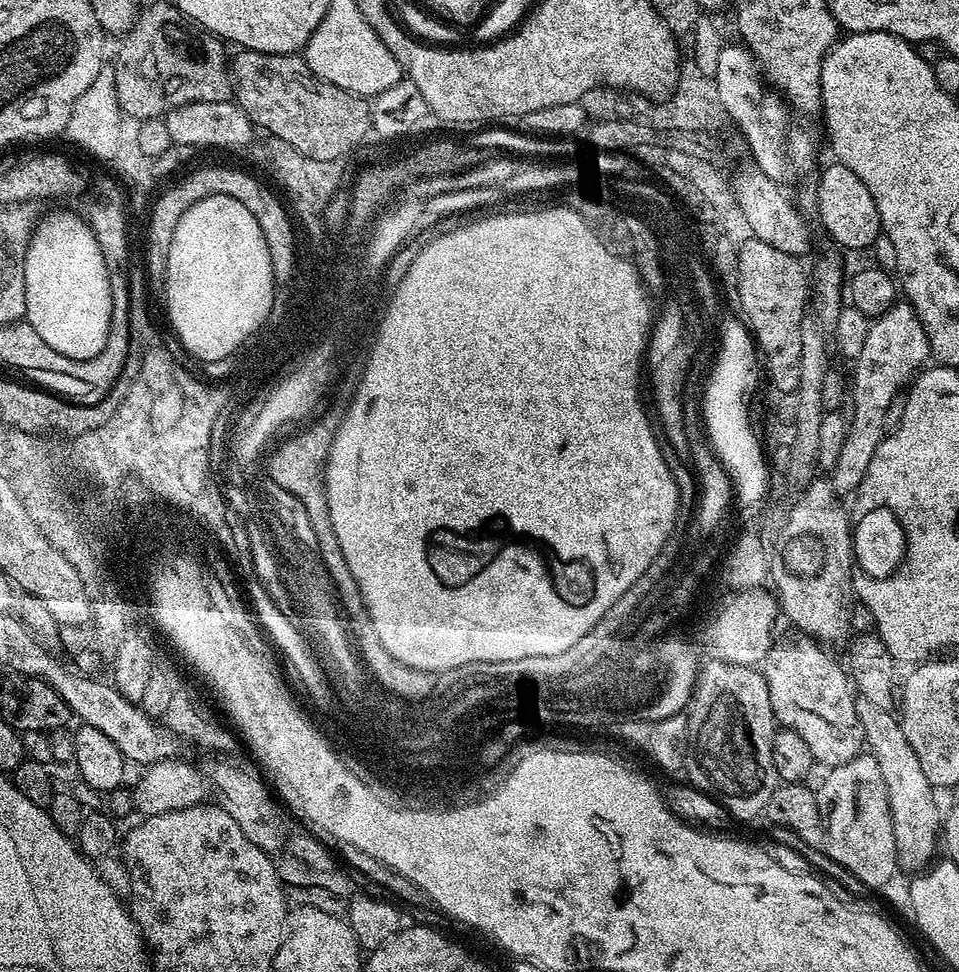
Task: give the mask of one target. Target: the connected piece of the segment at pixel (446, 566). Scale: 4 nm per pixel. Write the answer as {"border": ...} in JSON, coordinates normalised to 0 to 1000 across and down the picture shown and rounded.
{"border":[[[584,212],[584,214],[563,214],[563,215],[561,215],[561,216],[560,216],[560,218],[530,218],[530,219],[528,219],[528,220],[527,220],[527,222],[509,222],[509,223],[507,223],[507,224],[506,224],[506,226],[496,226],[496,227],[494,227],[494,228],[493,228],[493,230],[488,230],[488,231],[486,231],[486,233],[485,233],[485,235],[475,235],[475,236],[473,236],[473,237],[472,237],[472,239],[467,239],[467,240],[465,240],[465,241],[464,241],[464,243],[459,243],[459,244],[457,244],[457,245],[456,245],[456,247],[450,247],[450,248],[448,248],[448,249],[447,249],[447,251],[446,251],[446,252],[444,252],[444,253],[443,253],[443,255],[442,255],[442,256],[440,256],[440,257],[439,257],[439,259],[438,259],[438,260],[436,260],[436,261],[435,261],[435,263],[434,263],[434,264],[432,264],[432,265],[431,265],[431,267],[430,267],[430,273],[428,273],[428,274],[426,274],[426,276],[425,276],[425,277],[423,277],[423,278],[422,278],[422,280],[421,280],[421,285],[419,285],[419,286],[418,286],[418,288],[417,288],[417,293],[415,293],[415,294],[414,294],[414,296],[413,296],[413,301],[411,301],[411,302],[410,302],[410,305],[409,305],[409,310],[407,310],[407,311],[406,311],[406,313],[405,313],[405,318],[403,318],[403,319],[401,319],[401,321],[400,321],[400,325],[399,325],[399,321],[398,321],[398,324],[397,324],[397,325],[396,325],[396,326],[395,326],[395,329],[394,329],[394,336],[393,336],[393,337],[392,337],[392,338],[391,338],[391,342],[390,342],[390,346],[391,346],[391,344],[392,344],[392,351],[390,351],[390,352],[389,352],[389,354],[388,354],[388,351],[387,351],[387,354],[386,354],[386,364],[385,364],[385,371],[384,371],[384,373],[383,373],[383,384],[382,384],[382,385],[381,385],[381,387],[379,387],[379,388],[377,388],[377,390],[376,390],[376,391],[374,391],[374,394],[373,394],[373,396],[371,396],[371,401],[370,401],[370,403],[368,403],[368,405],[367,405],[367,414],[366,414],[366,416],[364,416],[364,418],[363,418],[363,423],[362,423],[362,424],[360,424],[360,426],[359,426],[359,433],[358,433],[358,434],[356,434],[356,435],[355,435],[355,437],[353,437],[353,438],[352,438],[352,442],[351,442],[351,443],[350,443],[350,445],[349,445],[349,447],[348,447],[348,455],[347,455],[347,456],[346,456],[346,458],[345,458],[345,459],[344,459],[344,463],[343,463],[343,464],[342,464],[342,474],[341,474],[341,475],[340,475],[340,476],[338,476],[338,478],[337,478],[337,489],[336,489],[336,493],[337,493],[337,495],[338,495],[338,507],[339,507],[339,508],[340,508],[340,516],[341,516],[341,517],[342,517],[342,520],[343,520],[343,521],[344,521],[344,537],[345,537],[345,538],[346,538],[346,540],[347,540],[347,541],[348,541],[348,549],[352,549],[352,562],[357,562],[357,570],[358,570],[358,571],[359,571],[359,573],[360,573],[360,574],[361,574],[361,582],[365,582],[365,591],[369,591],[369,599],[373,599],[373,603],[374,603],[374,604],[375,604],[375,606],[376,606],[376,607],[377,607],[377,615],[379,615],[379,616],[380,616],[380,618],[381,618],[381,619],[382,619],[382,628],[383,628],[383,629],[384,629],[384,631],[385,631],[385,632],[386,632],[386,640],[387,640],[387,641],[388,641],[388,643],[389,643],[389,644],[390,644],[390,648],[391,648],[391,650],[392,650],[392,651],[393,651],[393,652],[394,652],[394,656],[395,656],[395,658],[396,658],[396,659],[398,659],[398,665],[403,665],[403,669],[407,669],[407,673],[411,673],[411,677],[415,677],[415,681],[419,681],[419,682],[420,682],[420,683],[422,683],[422,684],[423,684],[423,685],[432,685],[432,689],[444,689],[444,690],[445,690],[445,691],[455,691],[455,692],[458,692],[458,691],[465,691],[465,690],[471,690],[471,689],[473,689],[473,687],[474,687],[474,686],[484,686],[484,685],[486,685],[486,684],[487,684],[487,683],[490,683],[490,682],[523,682],[523,681],[532,681],[532,680],[533,680],[533,679],[534,679],[534,678],[542,678],[542,677],[556,677],[556,676],[560,676],[560,675],[561,675],[561,674],[582,674],[582,673],[586,673],[586,671],[587,671],[587,670],[590,670],[590,669],[593,669],[593,668],[594,668],[594,667],[595,667],[595,666],[596,666],[596,665],[599,665],[599,664],[600,664],[600,662],[601,662],[601,660],[603,660],[603,658],[604,658],[604,657],[605,657],[605,656],[607,656],[607,654],[608,654],[608,653],[609,653],[609,652],[611,652],[611,651],[612,651],[612,650],[613,650],[613,649],[614,649],[614,648],[616,648],[616,646],[617,646],[617,645],[618,645],[618,644],[620,644],[620,642],[621,642],[621,641],[623,641],[623,640],[624,640],[624,639],[625,639],[625,638],[626,638],[626,637],[628,637],[628,636],[629,636],[629,633],[630,633],[630,632],[632,632],[632,630],[633,630],[633,629],[634,629],[634,628],[636,628],[636,627],[637,627],[637,624],[638,624],[638,623],[640,623],[640,619],[642,619],[642,618],[643,618],[643,617],[644,617],[644,615],[647,615],[647,614],[648,614],[648,613],[649,613],[649,611],[651,611],[651,610],[653,610],[653,608],[654,608],[654,607],[655,607],[655,606],[657,606],[657,603],[659,603],[659,602],[661,602],[661,599],[664,599],[664,597],[665,597],[665,595],[666,595],[666,594],[668,594],[668,593],[669,593],[669,591],[670,591],[670,587],[672,587],[672,586],[674,586],[674,584],[675,584],[675,583],[676,583],[676,582],[678,582],[678,578],[680,578],[680,577],[681,577],[681,575],[682,575],[682,572],[683,572],[683,571],[684,571],[684,570],[686,570],[686,568],[687,568],[687,567],[688,567],[688,566],[690,566],[690,564],[691,564],[691,560],[692,560],[692,559],[693,559],[693,558],[694,558],[694,556],[696,556],[696,553],[697,553],[697,551],[699,551],[699,550],[702,550],[702,547],[703,547],[703,544],[702,544],[702,543],[701,543],[701,542],[700,542],[700,541],[699,541],[699,535],[700,535],[700,534],[703,534],[703,533],[705,533],[705,532],[706,532],[706,531],[707,531],[707,528],[708,528],[708,526],[709,526],[709,524],[710,524],[710,520],[711,520],[711,512],[709,512],[709,506],[708,506],[708,504],[707,504],[707,503],[705,503],[705,494],[704,494],[704,492],[703,492],[703,491],[701,491],[701,486],[700,486],[700,484],[699,484],[699,483],[697,483],[697,477],[696,477],[696,475],[694,475],[694,474],[692,474],[692,465],[691,465],[691,463],[690,463],[690,462],[688,462],[688,459],[689,459],[689,460],[690,460],[690,457],[689,457],[689,454],[688,454],[688,453],[687,453],[687,452],[686,452],[686,444],[685,444],[685,441],[684,441],[684,440],[683,440],[683,439],[682,439],[682,436],[681,436],[681,440],[682,440],[682,441],[680,441],[680,436],[679,436],[679,434],[678,434],[678,433],[676,433],[676,424],[675,424],[675,422],[674,422],[674,421],[672,421],[672,416],[670,416],[670,414],[669,414],[669,413],[667,413],[667,383],[668,383],[668,387],[669,387],[669,371],[670,371],[670,370],[672,370],[672,369],[673,369],[673,362],[674,362],[674,361],[675,361],[675,359],[676,359],[676,347],[677,347],[677,346],[678,346],[678,344],[679,344],[679,342],[680,342],[680,335],[681,335],[681,330],[682,330],[682,320],[681,320],[681,321],[680,321],[680,313],[679,313],[679,311],[678,311],[678,310],[676,310],[676,306],[678,306],[678,300],[677,300],[677,298],[676,298],[676,296],[674,296],[674,295],[673,295],[673,292],[672,292],[672,291],[670,291],[670,289],[669,289],[669,288],[668,288],[668,283],[667,283],[667,282],[666,282],[666,281],[665,281],[665,280],[664,280],[664,276],[663,276],[663,275],[662,275],[662,273],[661,273],[661,272],[660,272],[660,271],[659,271],[659,269],[658,269],[658,267],[657,267],[657,266],[655,266],[655,265],[652,265],[652,264],[650,264],[650,263],[648,263],[648,262],[642,262],[642,261],[641,261],[641,260],[639,260],[639,259],[638,259],[638,258],[637,258],[637,256],[635,256],[635,255],[633,255],[633,253],[631,253],[631,252],[630,252],[630,251],[629,251],[629,250],[628,250],[628,248],[626,248],[626,247],[625,247],[625,245],[624,245],[624,244],[623,244],[623,243],[621,243],[621,242],[620,242],[620,240],[618,240],[618,239],[617,239],[617,237],[616,237],[616,235],[615,235],[615,233],[614,233],[614,231],[613,231],[613,230],[612,230],[612,229],[611,229],[611,227],[610,227],[610,226],[609,226],[609,225],[608,225],[608,223],[606,223],[606,222],[605,222],[605,221],[604,221],[604,220],[603,220],[603,219],[601,219],[601,218],[600,218],[600,216],[599,216],[599,215],[596,215],[596,214],[594,214],[594,213],[591,213],[591,212]]]}

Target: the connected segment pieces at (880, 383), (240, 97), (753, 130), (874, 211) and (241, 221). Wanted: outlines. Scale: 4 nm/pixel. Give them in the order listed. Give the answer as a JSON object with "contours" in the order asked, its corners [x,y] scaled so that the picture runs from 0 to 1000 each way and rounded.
{"contours":[[[[935,311],[906,332],[903,352],[891,368],[893,380],[888,387],[886,383],[886,424],[895,424],[897,436],[903,438],[903,449],[922,452],[920,433],[928,414],[950,396],[969,370],[968,345],[950,313]]],[[[258,51],[247,52],[246,63],[241,63],[240,66],[240,81],[242,83],[242,99],[244,100],[245,107],[258,117],[259,122],[263,124],[268,133],[276,132],[281,141],[288,141],[294,143],[295,146],[300,146],[307,153],[314,156],[314,158],[322,166],[326,165],[340,165],[336,167],[347,167],[356,163],[362,162],[362,156],[366,152],[371,152],[380,144],[380,139],[385,139],[386,136],[386,107],[381,100],[371,99],[367,95],[357,93],[352,88],[348,88],[344,84],[340,84],[336,80],[332,80],[319,68],[316,57],[313,56],[281,56],[277,53],[260,53]]],[[[764,43],[756,48],[751,59],[750,81],[749,106],[756,110],[760,124],[776,140],[785,168],[814,191],[840,180],[851,167],[853,144],[847,133],[826,123],[825,108],[800,86],[788,58],[778,46]]],[[[868,167],[851,189],[851,218],[855,221],[855,230],[863,238],[864,245],[880,255],[908,256],[912,246],[920,239],[916,212],[911,212],[907,195],[903,195],[899,183],[895,183],[891,175],[874,167]]],[[[223,200],[219,204],[211,204],[211,208],[202,208],[190,224],[186,224],[186,233],[181,233],[181,245],[177,249],[175,277],[171,280],[169,295],[175,299],[175,329],[184,341],[186,349],[200,366],[211,372],[234,369],[244,363],[243,353],[248,352],[252,344],[269,327],[273,321],[283,320],[286,311],[288,290],[286,286],[286,260],[282,250],[273,245],[273,233],[265,225],[265,220],[248,208],[248,204],[240,204],[236,200]]]]}

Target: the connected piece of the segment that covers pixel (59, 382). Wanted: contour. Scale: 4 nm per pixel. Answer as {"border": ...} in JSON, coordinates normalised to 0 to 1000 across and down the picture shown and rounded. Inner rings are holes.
{"border":[[[125,317],[125,321],[116,321],[116,325],[125,325],[125,329],[116,327],[111,354],[98,368],[81,370],[59,362],[58,366],[46,366],[46,370],[42,370],[42,385],[47,386],[44,395],[49,402],[71,412],[102,412],[117,400],[135,364],[135,317]]]}

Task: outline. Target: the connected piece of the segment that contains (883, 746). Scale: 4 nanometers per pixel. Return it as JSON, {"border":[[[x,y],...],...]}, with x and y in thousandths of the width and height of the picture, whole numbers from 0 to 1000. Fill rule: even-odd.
{"border":[[[894,715],[892,719],[895,743],[900,748],[906,775],[914,782],[921,798],[923,821],[927,825],[931,846],[936,890],[942,896],[960,896],[973,886],[980,866],[982,833],[976,827],[975,814],[945,761],[935,734],[920,726],[911,726],[911,722],[906,722],[898,715]]]}

